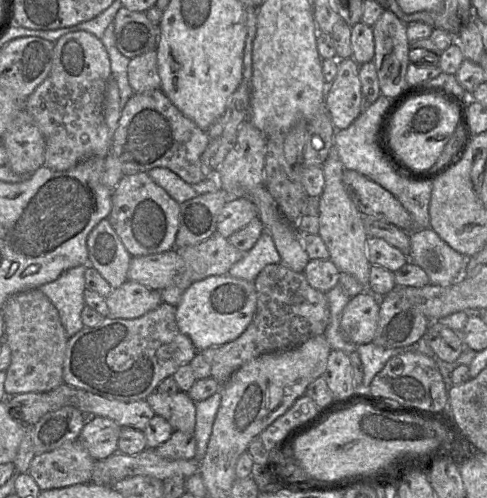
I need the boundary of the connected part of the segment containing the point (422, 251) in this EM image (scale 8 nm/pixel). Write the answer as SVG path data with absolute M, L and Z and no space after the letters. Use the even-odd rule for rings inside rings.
M431 228L410 232L408 261L421 267L430 283L450 286L459 272L465 271L468 258L454 250Z

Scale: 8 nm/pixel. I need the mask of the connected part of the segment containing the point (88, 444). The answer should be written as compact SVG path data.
M89 416L78 440L95 460L105 459L118 452L121 427L113 420Z

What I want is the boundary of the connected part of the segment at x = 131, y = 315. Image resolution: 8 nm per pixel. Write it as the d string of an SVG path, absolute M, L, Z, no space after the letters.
M131 280L113 289L106 297L110 318L135 319L162 303L160 290L153 290Z

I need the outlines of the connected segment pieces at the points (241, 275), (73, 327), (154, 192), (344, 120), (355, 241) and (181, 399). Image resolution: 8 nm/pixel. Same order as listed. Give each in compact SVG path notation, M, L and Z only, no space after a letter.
M266 229L255 245L244 256L232 265L228 275L234 278L254 282L259 272L269 264L281 262L274 241Z
M83 265L72 267L54 281L38 287L57 309L68 338L84 327L81 312L85 307L85 268Z
M147 172L124 175L112 193L112 208L108 220L129 254L145 256L175 247L179 228L180 204L157 185Z
M353 57L339 59L337 75L326 88L324 107L336 130L349 127L364 109L359 70Z
M334 147L322 164L322 169L325 181L323 191L319 196L318 235L329 251L329 259L335 264L338 270L350 274L368 289L371 264L367 256L366 242L368 236L363 224L363 215L358 210L344 186L342 177L345 168L338 158Z
M154 391L146 398L156 415L165 418L174 431L194 433L196 426L196 406L187 392L163 394Z

